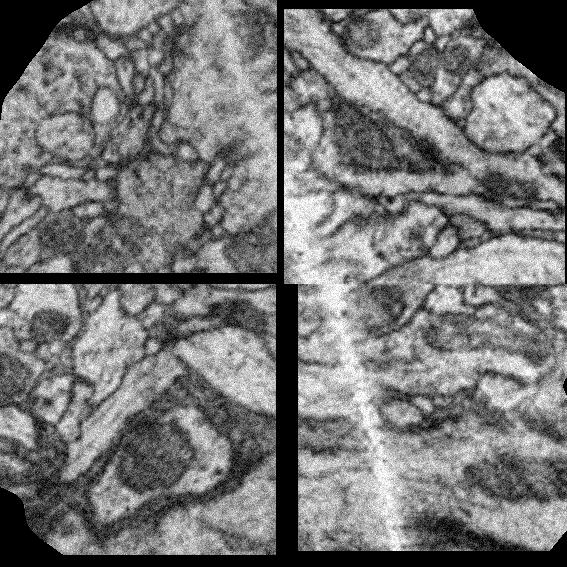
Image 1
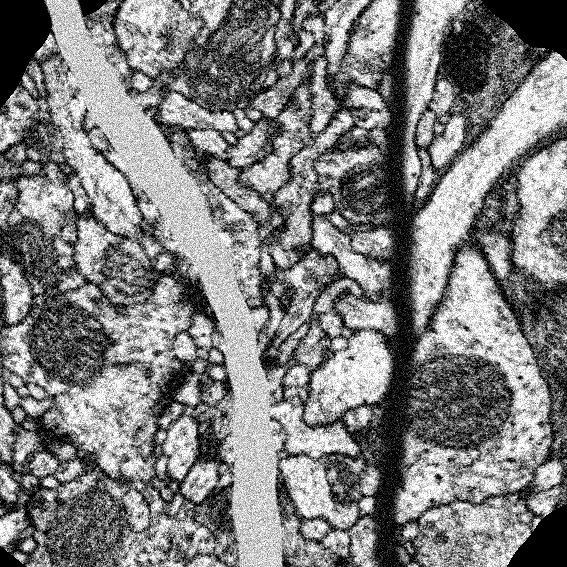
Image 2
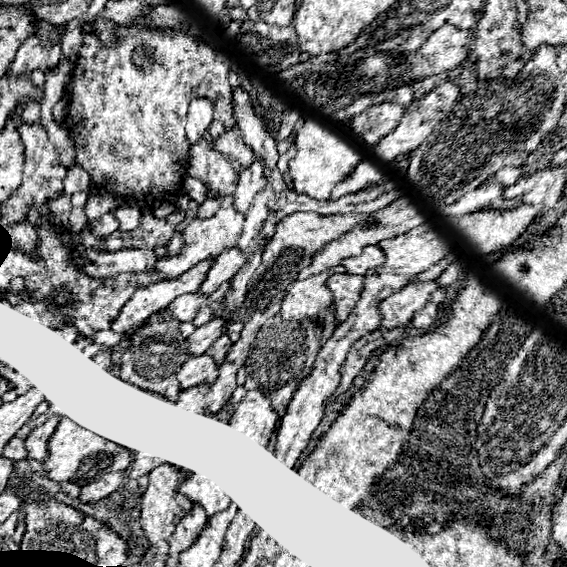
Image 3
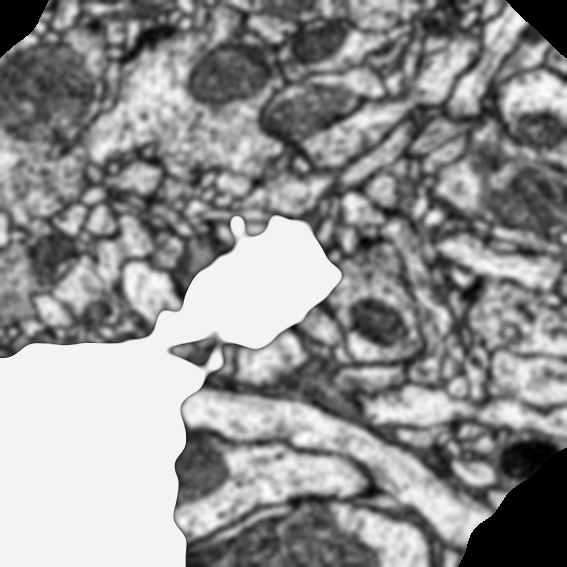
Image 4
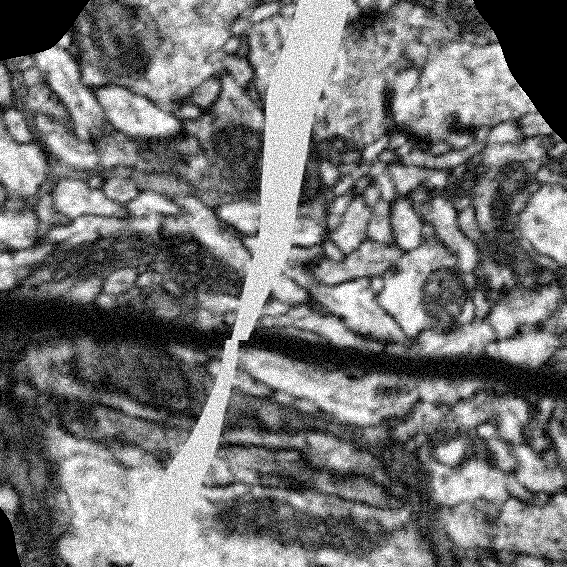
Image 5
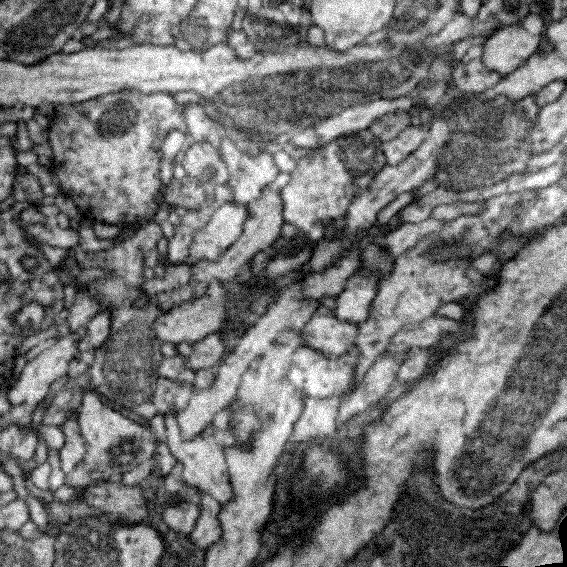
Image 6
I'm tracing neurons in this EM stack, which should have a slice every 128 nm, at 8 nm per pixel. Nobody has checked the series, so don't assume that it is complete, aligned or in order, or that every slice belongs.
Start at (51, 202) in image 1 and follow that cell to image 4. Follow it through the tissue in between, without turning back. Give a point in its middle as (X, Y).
(145, 180)

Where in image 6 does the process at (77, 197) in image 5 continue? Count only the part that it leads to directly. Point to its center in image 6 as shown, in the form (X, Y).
(209, 354)

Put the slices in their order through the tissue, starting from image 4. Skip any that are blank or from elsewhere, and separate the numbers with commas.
4, 2, 1, 6, 3, 5

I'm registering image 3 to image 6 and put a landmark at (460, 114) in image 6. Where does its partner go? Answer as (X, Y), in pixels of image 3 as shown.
(485, 100)

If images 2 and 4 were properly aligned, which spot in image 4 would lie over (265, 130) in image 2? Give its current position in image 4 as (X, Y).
(432, 221)

